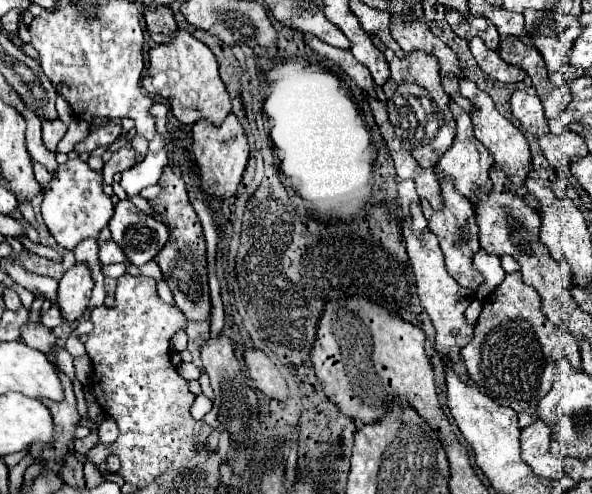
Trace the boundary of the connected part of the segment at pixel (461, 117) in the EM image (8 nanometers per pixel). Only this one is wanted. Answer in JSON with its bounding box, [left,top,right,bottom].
[438,100,494,202]

